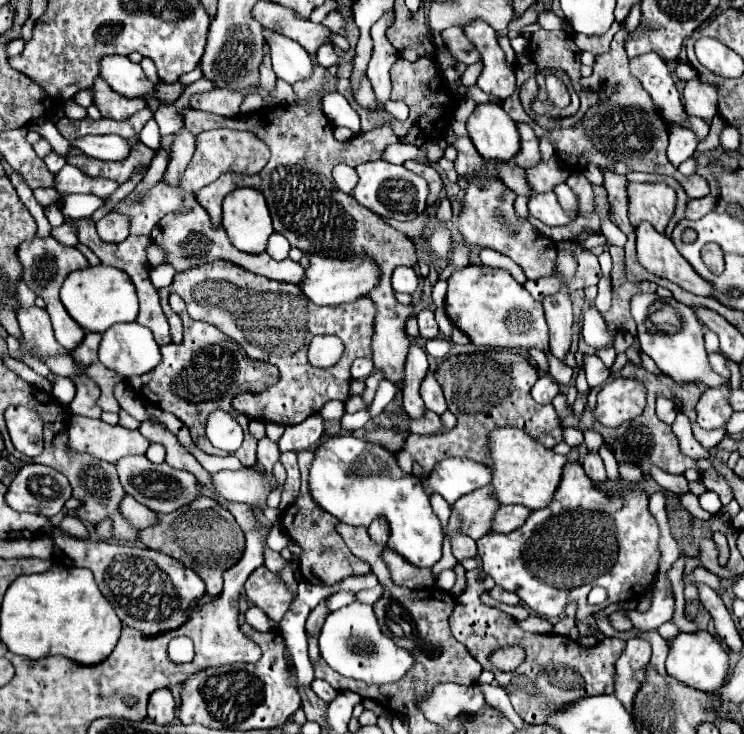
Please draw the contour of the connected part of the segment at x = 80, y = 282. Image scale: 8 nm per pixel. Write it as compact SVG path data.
M88 266L84 270L72 272L62 288L60 298L68 314L86 330L86 332L106 332L118 322L132 322L138 314L138 298L132 286L132 280L122 270L112 266Z

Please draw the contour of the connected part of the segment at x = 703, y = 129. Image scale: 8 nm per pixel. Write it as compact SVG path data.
M686 114L686 118L688 118L688 128L690 128L690 130L694 130L694 132L698 134L698 138L702 140L702 138L708 134L710 126L708 126L702 118L692 118L692 116L688 116L688 114Z

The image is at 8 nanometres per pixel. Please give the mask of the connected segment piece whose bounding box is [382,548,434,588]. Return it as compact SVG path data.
M386 548L382 552L384 562L388 564L392 572L392 580L406 588L432 588L434 586L434 574L430 568L416 568L414 564L408 564L402 556Z

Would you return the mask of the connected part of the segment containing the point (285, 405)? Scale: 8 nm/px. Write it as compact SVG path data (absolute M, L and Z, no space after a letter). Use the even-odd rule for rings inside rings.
M212 262L182 274L176 274L172 284L160 288L160 303L167 317L172 342L178 344L183 340L183 325L180 317L170 308L170 292L180 294L186 300L188 314L194 320L214 324L228 338L244 348L252 360L272 362L280 370L278 384L266 388L264 392L238 392L232 400L232 406L246 414L248 418L276 422L276 424L300 424L308 416L322 410L330 400L346 402L350 398L350 366L356 358L370 358L370 338L374 328L374 304L368 298L358 298L356 302L340 306L314 306L304 298L302 290L296 284L274 282L264 276L256 276L240 266L230 262ZM316 334L334 334L338 336L346 350L340 358L340 364L320 370L312 368L306 360L306 348Z

